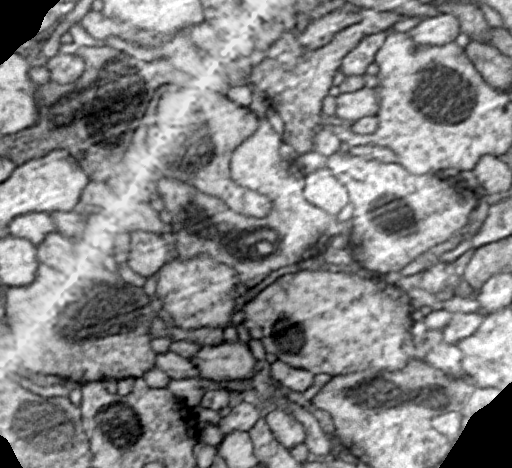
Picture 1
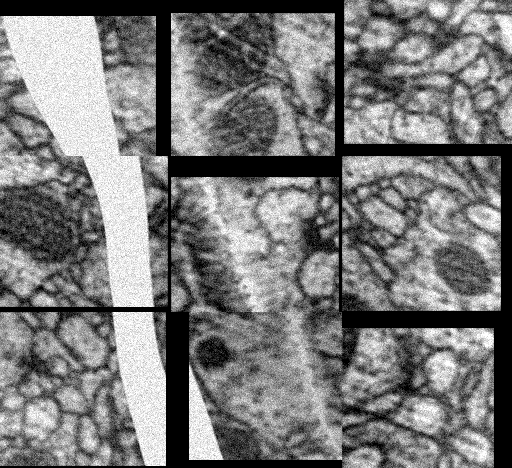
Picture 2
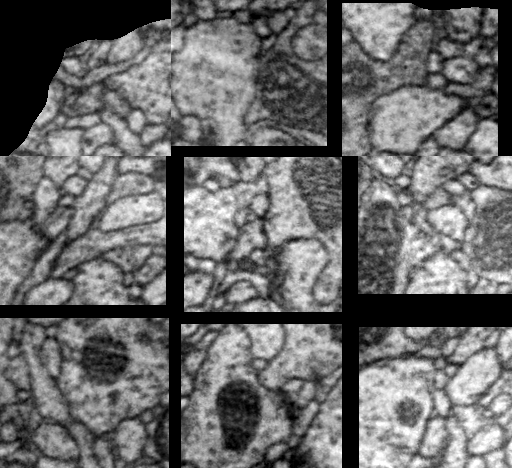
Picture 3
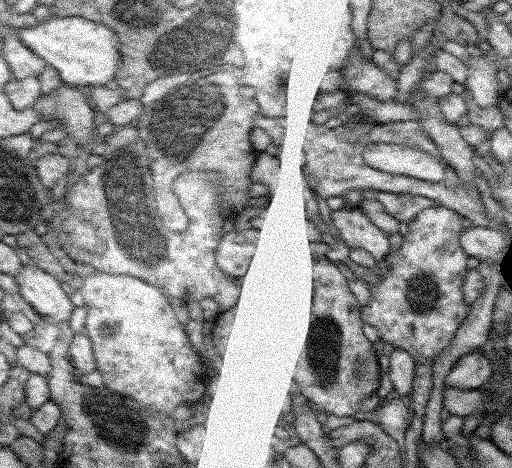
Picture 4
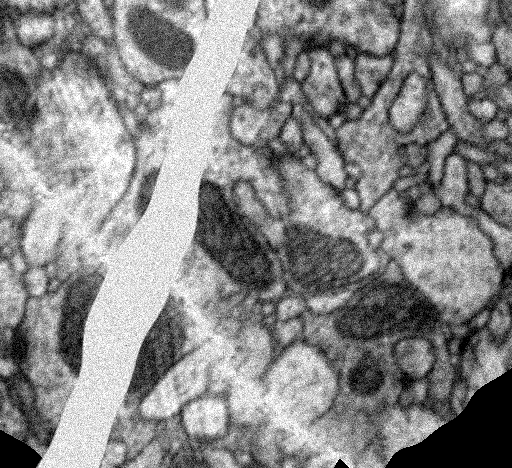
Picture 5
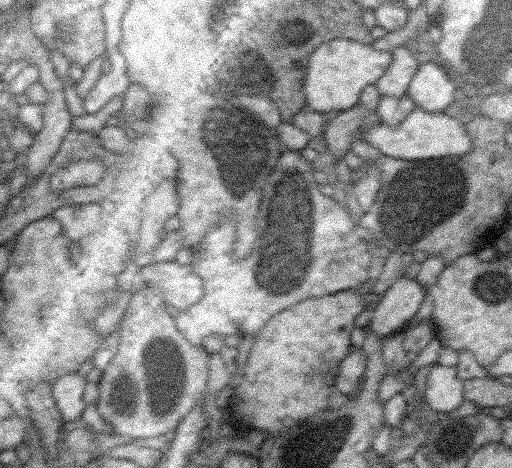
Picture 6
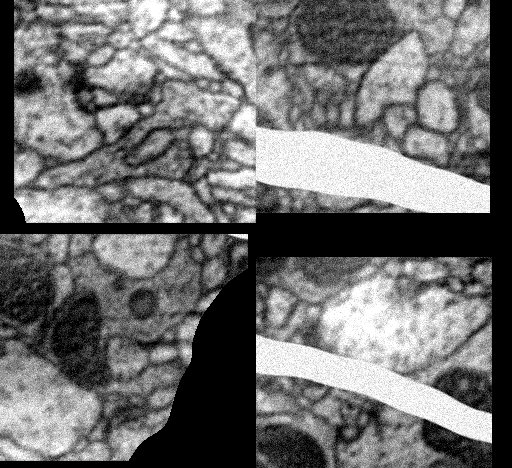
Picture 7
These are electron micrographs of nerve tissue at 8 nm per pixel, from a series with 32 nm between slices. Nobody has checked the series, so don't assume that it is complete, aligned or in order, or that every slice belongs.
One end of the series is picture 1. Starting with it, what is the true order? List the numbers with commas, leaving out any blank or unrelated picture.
1, 2, 3, 4, 5, 6, 7

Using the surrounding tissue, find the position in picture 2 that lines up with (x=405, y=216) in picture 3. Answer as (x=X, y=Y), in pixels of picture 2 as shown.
(x=183, y=219)

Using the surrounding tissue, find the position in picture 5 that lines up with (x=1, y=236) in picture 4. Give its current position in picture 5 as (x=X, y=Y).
(x=50, y=292)

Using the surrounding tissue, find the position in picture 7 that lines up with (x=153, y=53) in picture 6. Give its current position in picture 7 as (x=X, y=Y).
(x=14, y=403)

